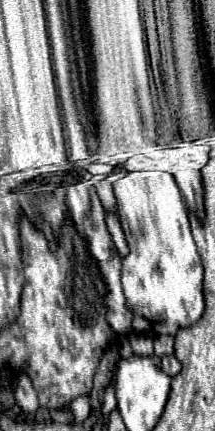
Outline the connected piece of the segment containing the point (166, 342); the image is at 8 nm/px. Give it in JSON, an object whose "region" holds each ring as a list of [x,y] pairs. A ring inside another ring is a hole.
{"region":[[[157,336],[157,338],[155,338],[155,350],[153,350],[153,354],[159,354],[159,360],[161,360],[161,356],[173,353],[174,353],[174,337]]]}

